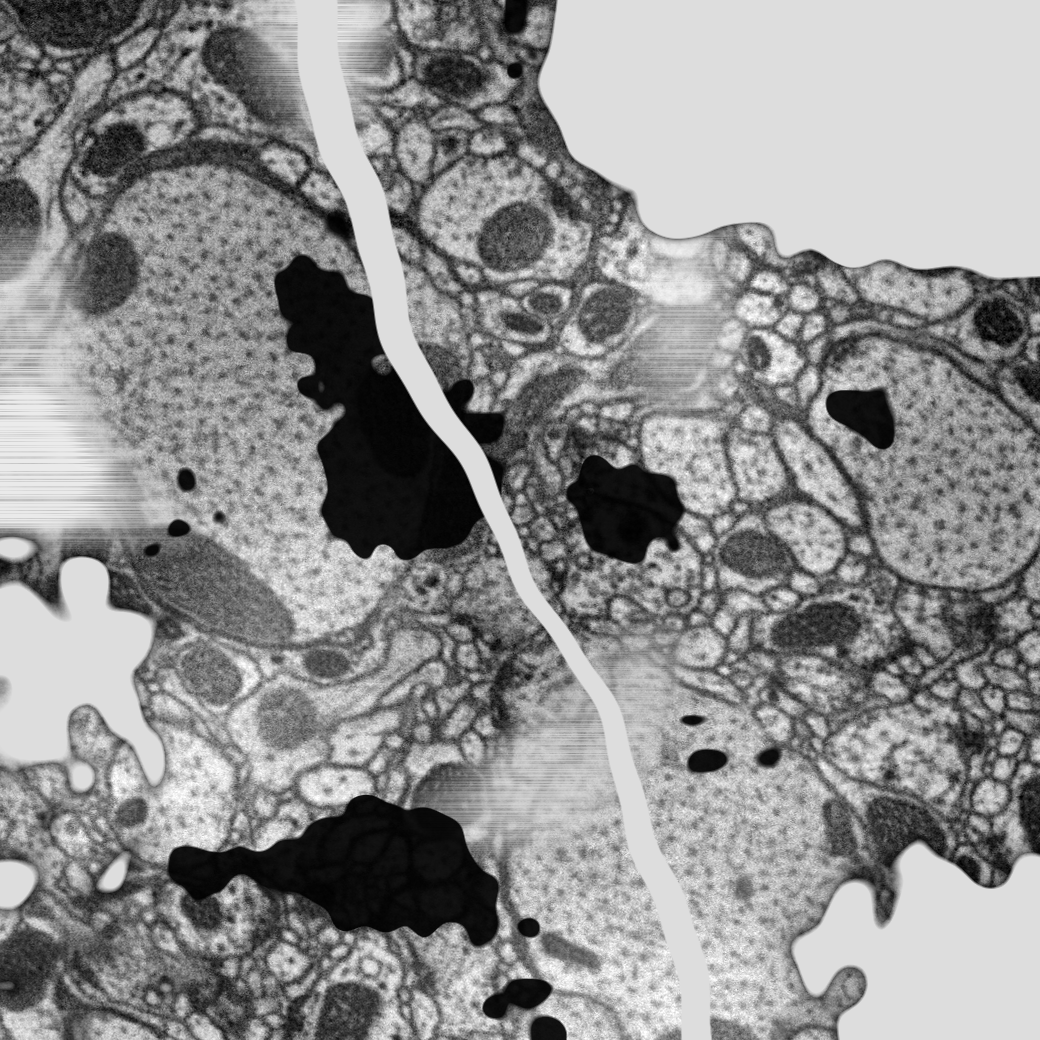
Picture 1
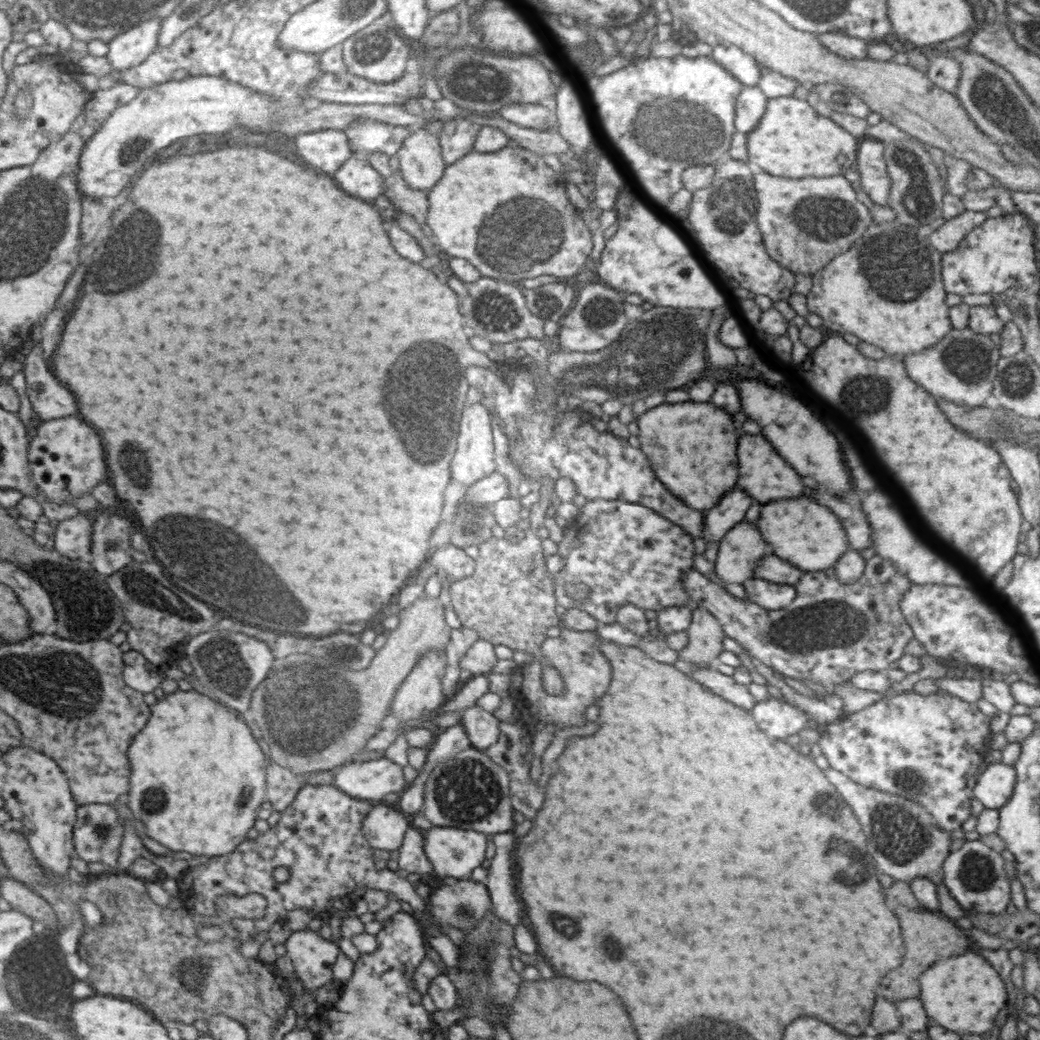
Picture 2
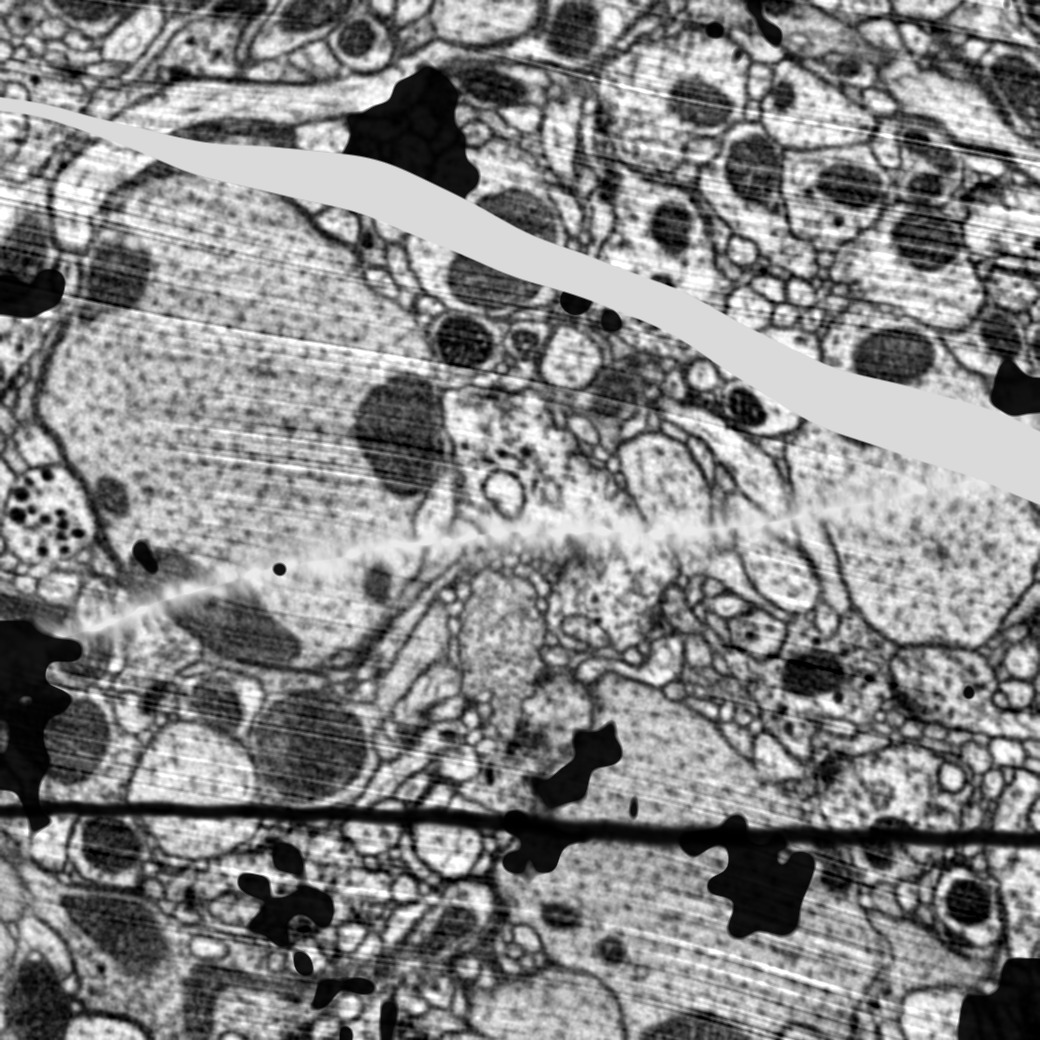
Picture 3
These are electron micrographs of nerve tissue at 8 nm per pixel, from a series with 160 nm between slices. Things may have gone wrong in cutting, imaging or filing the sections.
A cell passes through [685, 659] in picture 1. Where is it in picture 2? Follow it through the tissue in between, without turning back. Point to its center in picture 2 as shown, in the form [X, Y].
[705, 637]

